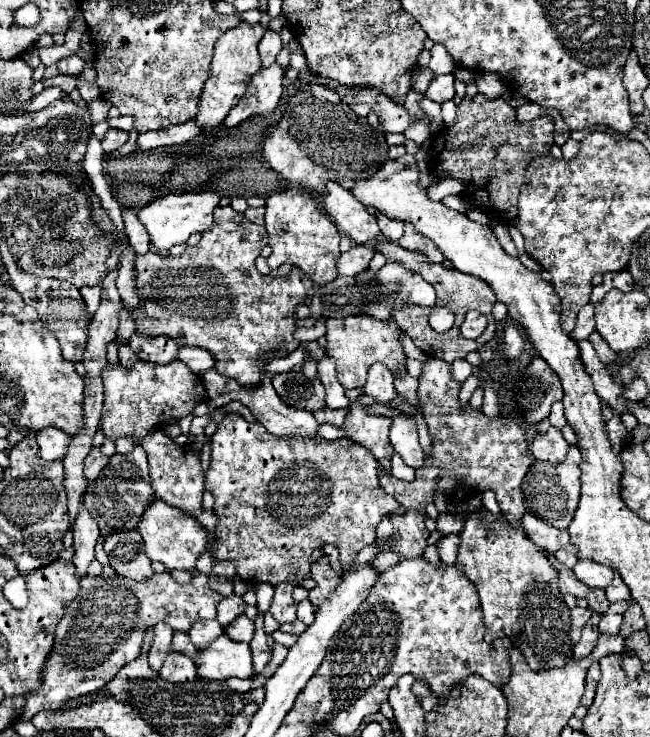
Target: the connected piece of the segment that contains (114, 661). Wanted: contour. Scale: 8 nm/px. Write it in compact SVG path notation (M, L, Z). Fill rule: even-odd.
M167 571L141 583L121 575L83 577L77 599L67 607L65 617L57 625L57 641L47 659L43 683L39 691L27 695L23 719L29 721L43 709L57 711L71 699L103 689L121 667L139 657L147 627L165 621L173 631L189 631L193 621L215 619L215 607L221 599L223 597L209 587L207 575L201 573L195 573L185 585L179 585Z

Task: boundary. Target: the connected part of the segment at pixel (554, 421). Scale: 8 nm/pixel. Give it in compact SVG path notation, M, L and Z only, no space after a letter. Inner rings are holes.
M555 403L555 405L553 405L551 415L549 415L549 421L551 421L551 425L557 427L557 429L561 429L561 427L567 425L565 415L563 415L563 403Z

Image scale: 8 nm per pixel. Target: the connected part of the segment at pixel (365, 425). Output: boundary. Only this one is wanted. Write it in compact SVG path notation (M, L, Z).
M353 405L349 411L349 417L343 423L345 437L369 449L373 457L379 461L379 465L385 469L385 473L391 473L389 461L393 457L393 445L389 443L391 423L393 419L369 415L365 411L365 405Z

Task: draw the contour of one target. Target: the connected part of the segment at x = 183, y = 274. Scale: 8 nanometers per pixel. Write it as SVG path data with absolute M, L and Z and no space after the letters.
M233 207L215 209L215 225L211 231L205 231L201 241L193 247L187 247L181 255L161 257L155 251L137 255L137 295L141 295L141 309L129 309L135 331L149 337L165 335L173 337L181 347L201 347L215 357L217 373L233 377L241 387L251 389L261 383L265 367L273 357L285 357L301 347L295 339L297 319L295 307L305 301L307 291L313 283L297 267L291 269L285 277L261 275L255 269L255 259L259 251L267 245L267 231L263 225L255 225L245 219L243 213L237 213Z

